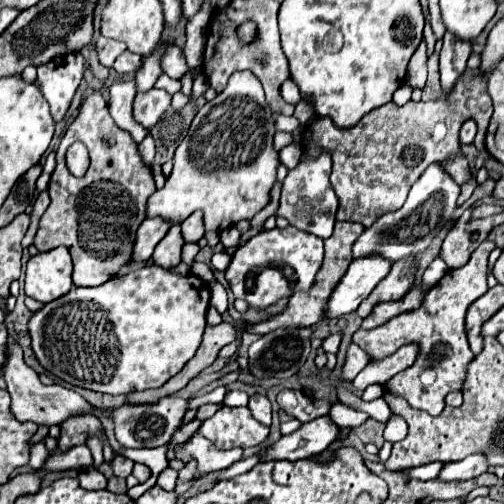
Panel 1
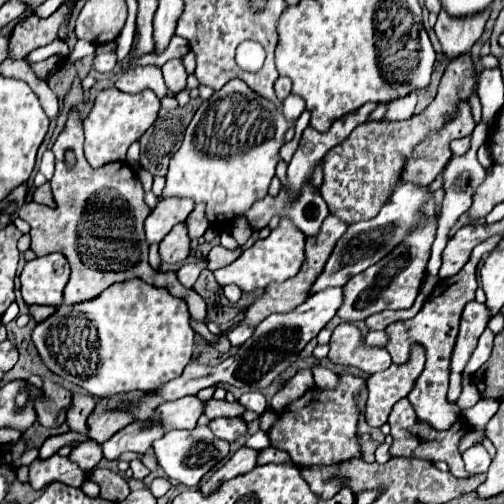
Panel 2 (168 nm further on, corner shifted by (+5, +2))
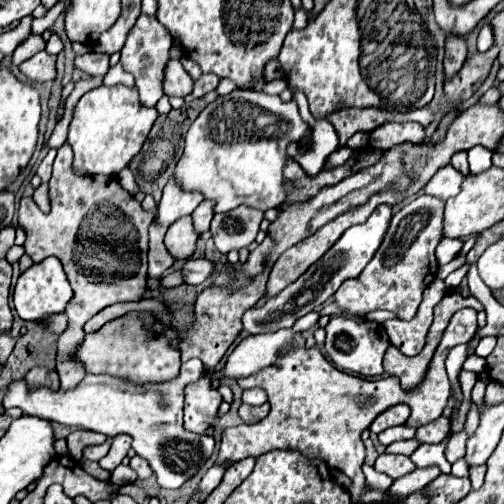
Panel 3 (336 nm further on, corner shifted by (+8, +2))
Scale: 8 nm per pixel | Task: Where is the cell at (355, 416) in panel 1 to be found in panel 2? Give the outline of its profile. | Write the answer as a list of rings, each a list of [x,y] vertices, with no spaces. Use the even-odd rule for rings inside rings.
[[[415,347],[415,351],[411,351],[411,359],[403,367],[391,365],[389,369],[375,373],[367,379],[368,399],[365,419],[370,426],[379,428],[387,423],[393,405],[409,395],[421,371],[423,371],[423,347]]]

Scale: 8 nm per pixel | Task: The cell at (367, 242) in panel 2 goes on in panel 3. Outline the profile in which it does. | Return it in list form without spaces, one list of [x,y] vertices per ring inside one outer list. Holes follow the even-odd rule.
[[[384,203],[382,207],[376,207],[376,211],[370,215],[370,219],[366,223],[352,225],[348,231],[344,231],[340,241],[336,241],[334,247],[328,253],[324,253],[304,275],[300,275],[284,291],[280,291],[276,297],[272,297],[266,305],[248,309],[244,313],[242,323],[244,323],[246,333],[276,331],[280,327],[290,327],[290,325],[294,325],[294,321],[300,315],[306,315],[308,311],[318,309],[322,303],[326,303],[346,279],[358,277],[362,273],[362,269],[372,259],[372,255],[378,251],[378,247],[380,247],[380,243],[382,243],[382,239],[388,231],[390,219],[392,219],[392,207],[388,207]]]

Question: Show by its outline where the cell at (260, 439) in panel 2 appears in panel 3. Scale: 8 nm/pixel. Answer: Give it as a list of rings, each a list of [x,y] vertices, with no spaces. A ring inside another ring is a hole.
[[[224,465],[212,466],[201,479],[198,486],[200,499],[204,501],[210,493],[219,485],[225,472]]]

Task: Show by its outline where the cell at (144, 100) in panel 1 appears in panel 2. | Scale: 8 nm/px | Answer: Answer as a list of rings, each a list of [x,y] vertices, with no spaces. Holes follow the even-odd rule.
[[[107,87],[97,93],[89,115],[83,119],[83,135],[85,135],[85,159],[91,167],[103,167],[107,163],[125,161],[127,149],[133,141],[137,141],[157,119],[159,99],[151,89],[139,93],[123,93],[115,87]]]

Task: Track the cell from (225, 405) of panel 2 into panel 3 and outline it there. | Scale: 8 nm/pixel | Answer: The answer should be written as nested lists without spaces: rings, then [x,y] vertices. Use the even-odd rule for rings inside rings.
[[[264,403],[262,407],[252,407],[252,405],[240,405],[240,417],[246,421],[246,423],[258,423],[260,419],[264,419],[270,411],[270,403]]]

